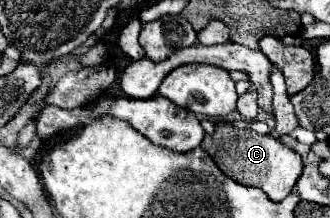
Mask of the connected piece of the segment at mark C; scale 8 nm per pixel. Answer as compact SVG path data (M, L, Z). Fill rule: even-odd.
M215 124L213 134L205 134L201 148L213 158L213 162L243 186L261 188L273 202L281 202L293 190L295 182L303 172L303 160L297 152L281 144L277 138L269 134L257 134L251 128L235 128L229 124Z

